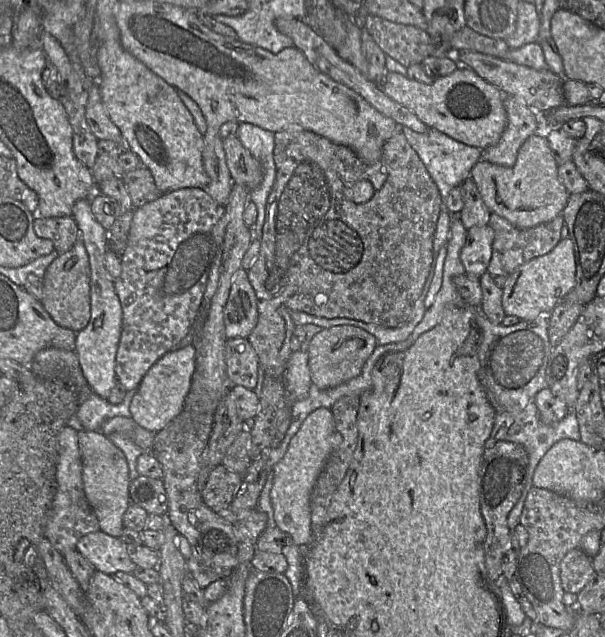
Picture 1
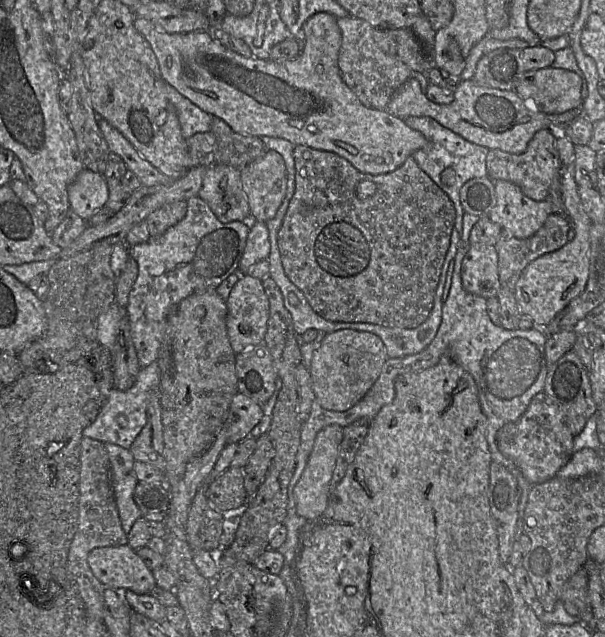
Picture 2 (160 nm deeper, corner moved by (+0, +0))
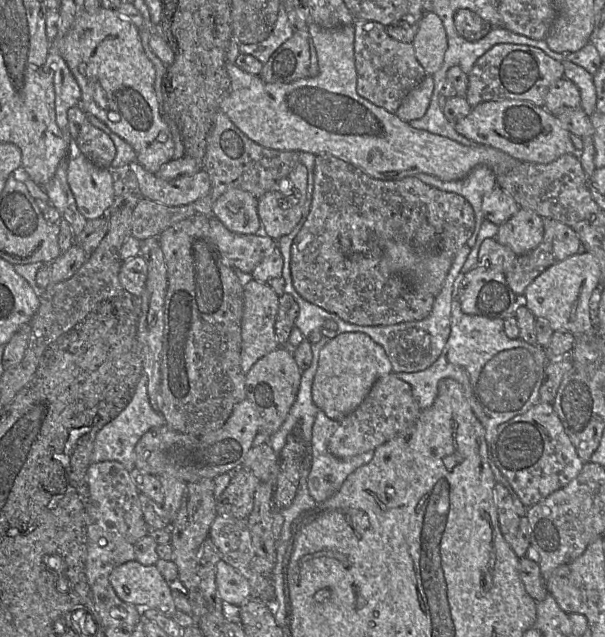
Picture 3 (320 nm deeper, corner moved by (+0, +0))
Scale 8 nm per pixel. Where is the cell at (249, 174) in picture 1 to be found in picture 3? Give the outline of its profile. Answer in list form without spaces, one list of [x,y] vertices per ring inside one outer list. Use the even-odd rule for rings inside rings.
[[[299,163],[289,173],[286,181],[274,190],[270,190],[259,197],[257,213],[261,227],[265,233],[275,241],[291,233],[294,228],[304,221],[304,206],[307,198],[309,171],[306,166]]]

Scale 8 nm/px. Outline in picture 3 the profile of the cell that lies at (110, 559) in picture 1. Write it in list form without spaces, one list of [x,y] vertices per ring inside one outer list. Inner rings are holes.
[[[135,559],[114,568],[109,579],[125,603],[140,609],[156,609],[170,617],[177,610],[172,589],[155,565],[145,566]]]

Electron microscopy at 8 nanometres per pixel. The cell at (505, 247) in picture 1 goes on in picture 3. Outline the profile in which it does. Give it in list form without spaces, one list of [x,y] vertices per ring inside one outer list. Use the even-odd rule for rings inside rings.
[[[543,219],[542,242],[532,251],[517,256],[505,279],[515,295],[521,298],[528,285],[550,266],[577,253],[585,252],[578,235],[567,225]]]

